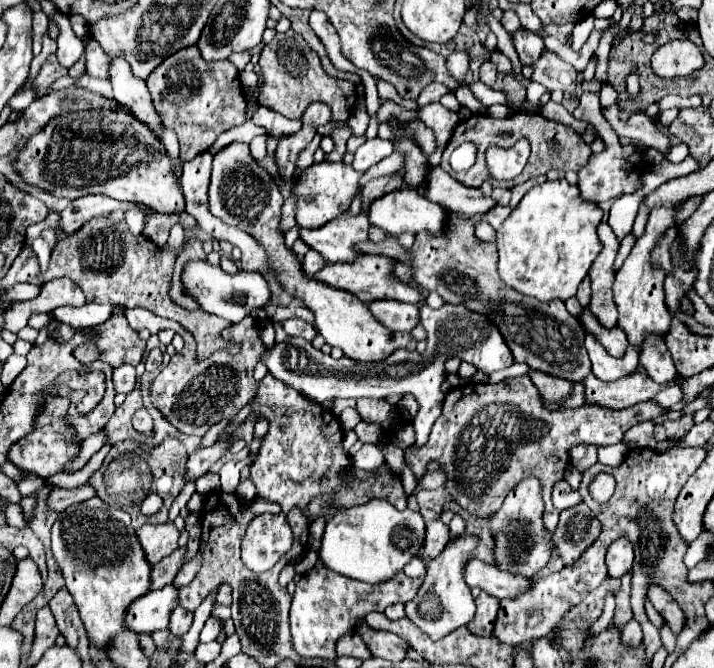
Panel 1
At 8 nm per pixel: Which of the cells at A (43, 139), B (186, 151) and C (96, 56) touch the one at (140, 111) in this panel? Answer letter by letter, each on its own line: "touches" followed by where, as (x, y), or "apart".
A: touches (141, 122)
B: touches (152, 103)
C: touches (108, 67)

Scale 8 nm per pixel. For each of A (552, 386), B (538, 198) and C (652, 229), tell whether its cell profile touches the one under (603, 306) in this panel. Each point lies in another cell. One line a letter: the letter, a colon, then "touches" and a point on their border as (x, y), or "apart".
A: apart
B: touches (599, 250)
C: touches (613, 300)

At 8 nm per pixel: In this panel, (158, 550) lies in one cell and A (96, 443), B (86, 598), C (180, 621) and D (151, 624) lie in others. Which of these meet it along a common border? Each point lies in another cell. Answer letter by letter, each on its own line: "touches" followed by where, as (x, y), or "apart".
A: apart
B: touches (142, 549)
C: apart
D: apart

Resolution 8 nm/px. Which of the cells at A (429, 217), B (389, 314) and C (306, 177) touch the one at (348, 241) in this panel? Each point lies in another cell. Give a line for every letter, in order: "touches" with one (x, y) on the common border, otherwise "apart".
A: touches (368, 219)
B: apart
C: touches (324, 223)

